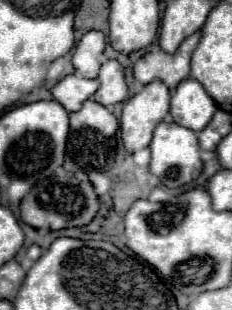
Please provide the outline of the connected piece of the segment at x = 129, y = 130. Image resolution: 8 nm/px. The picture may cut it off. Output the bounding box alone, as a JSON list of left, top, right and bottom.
[120,80,170,154]

